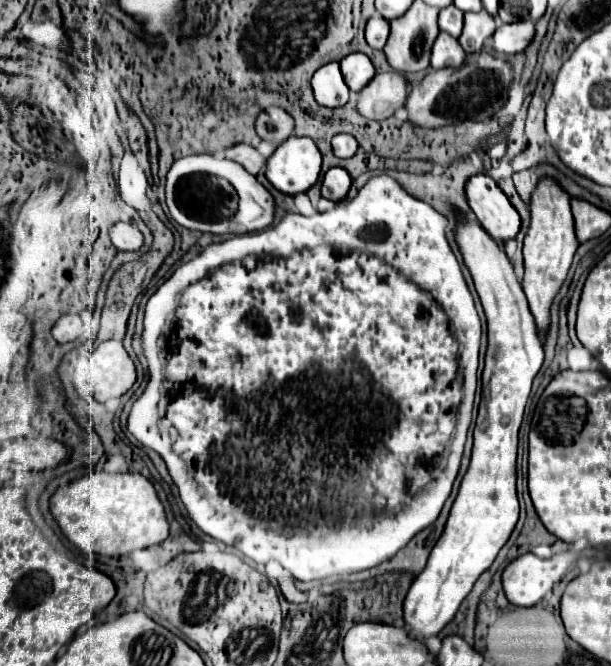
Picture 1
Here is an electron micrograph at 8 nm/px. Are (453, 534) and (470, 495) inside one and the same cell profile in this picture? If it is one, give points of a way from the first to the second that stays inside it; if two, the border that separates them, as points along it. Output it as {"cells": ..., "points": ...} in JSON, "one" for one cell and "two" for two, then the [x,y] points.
{"cells":"one","points":[[475,519]]}

